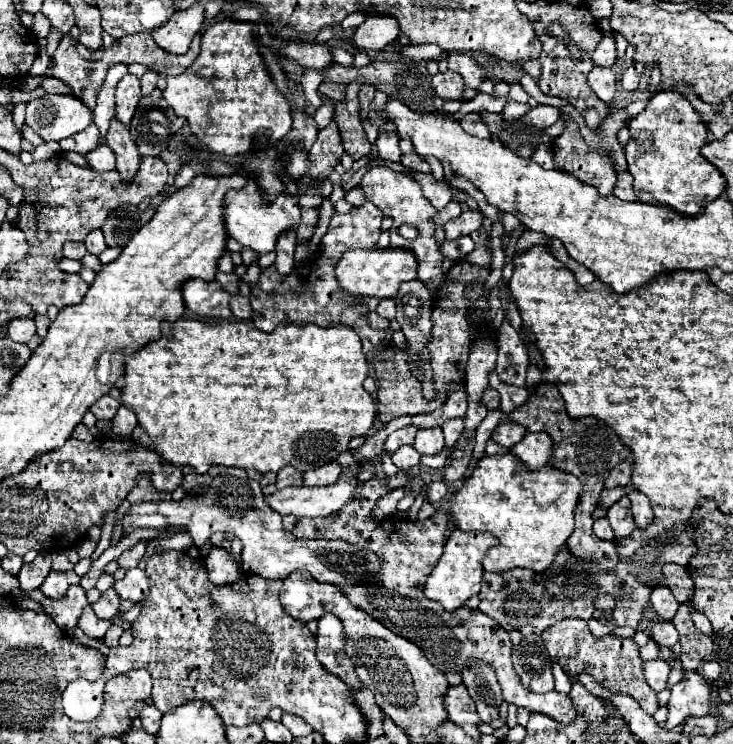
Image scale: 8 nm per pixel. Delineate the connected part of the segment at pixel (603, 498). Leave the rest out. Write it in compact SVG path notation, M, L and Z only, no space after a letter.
M623 487L623 489L603 489L603 493L599 495L599 503L597 503L597 507L601 507L601 509L609 509L615 501L619 501L623 495L627 493L627 489Z

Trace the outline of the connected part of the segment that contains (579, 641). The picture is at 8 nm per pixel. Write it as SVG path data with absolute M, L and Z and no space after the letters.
M583 619L559 621L551 629L543 631L541 639L549 651L549 657L557 661L563 669L567 669L571 677L575 677L575 673L589 673L611 693L625 693L633 697L643 709L659 709L657 693L647 685L643 677L639 645L633 639L619 639L615 635L605 635L597 639L589 633L587 621Z

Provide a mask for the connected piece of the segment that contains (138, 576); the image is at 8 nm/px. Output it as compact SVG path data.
M129 569L125 573L125 577L121 581L115 581L115 591L119 593L121 599L129 599L133 603L137 601L143 601L149 593L149 581L147 581L147 575L145 571L141 569Z

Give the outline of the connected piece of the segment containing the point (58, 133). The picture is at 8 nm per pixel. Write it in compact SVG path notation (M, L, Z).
M43 95L27 103L25 123L43 141L61 141L91 125L91 111L71 95Z

